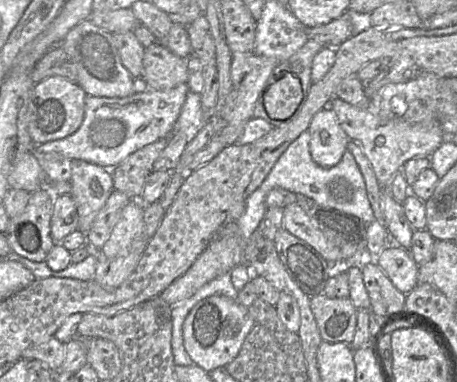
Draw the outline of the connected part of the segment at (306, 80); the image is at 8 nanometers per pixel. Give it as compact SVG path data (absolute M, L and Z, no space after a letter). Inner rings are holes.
M309 39L306 44L301 47L294 55L292 55L289 59L280 62L273 70L270 75L268 81L266 82L264 89L269 87L271 84L276 82L281 75L286 76L285 74L291 73L295 75L301 85L303 99L294 113L294 116L297 116L301 111L301 108L306 100L308 95L308 91L312 85L311 80L311 69L312 69L312 61L315 55L324 48L324 45L315 40Z

